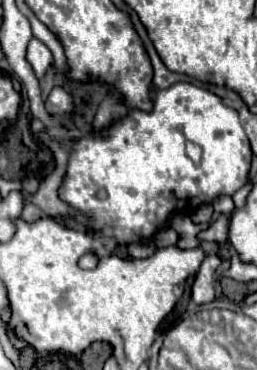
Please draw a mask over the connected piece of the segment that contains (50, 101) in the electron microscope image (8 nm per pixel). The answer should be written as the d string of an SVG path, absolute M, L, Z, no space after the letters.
M55 87L55 89L49 93L47 101L45 101L45 109L47 109L51 115L61 117L63 113L69 113L69 111L73 109L73 99L71 99L71 95L69 95L63 87Z

